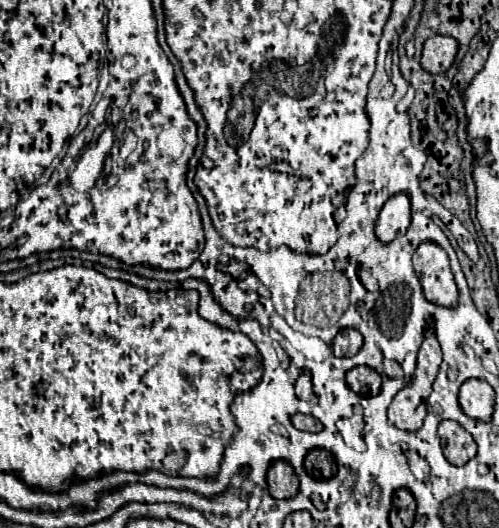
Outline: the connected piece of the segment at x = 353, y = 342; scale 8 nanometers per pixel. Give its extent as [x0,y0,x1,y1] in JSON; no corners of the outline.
[333,328,363,356]

